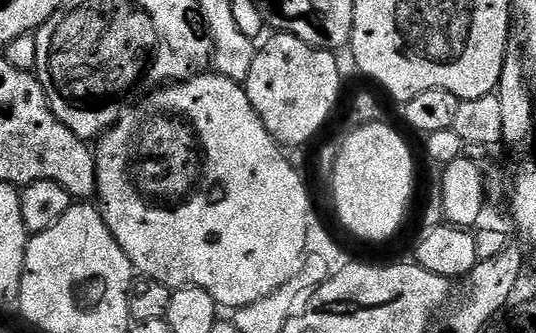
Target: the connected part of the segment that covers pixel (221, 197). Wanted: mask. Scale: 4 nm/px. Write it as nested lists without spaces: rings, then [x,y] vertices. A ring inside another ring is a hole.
[[[204,73],[182,83],[164,85],[140,99],[143,100],[136,107],[128,106],[123,116],[99,136],[99,148],[96,146],[93,151],[97,169],[97,206],[103,213],[105,225],[109,225],[109,233],[117,245],[121,245],[125,257],[129,257],[132,268],[140,276],[161,281],[161,285],[172,289],[205,289],[205,293],[209,293],[223,309],[253,305],[253,301],[261,301],[261,297],[281,289],[289,277],[300,271],[308,254],[307,230],[313,223],[311,199],[300,172],[289,165],[284,148],[265,129],[261,117],[257,117],[246,90],[221,74]],[[155,105],[167,105],[193,117],[209,157],[205,181],[195,183],[193,201],[177,211],[165,213],[159,209],[147,211],[137,193],[133,193],[127,175],[121,173],[125,169],[129,145],[133,145],[133,157],[147,153],[153,147],[155,137],[147,133],[149,129],[139,129],[139,119],[147,113],[155,113]]]

